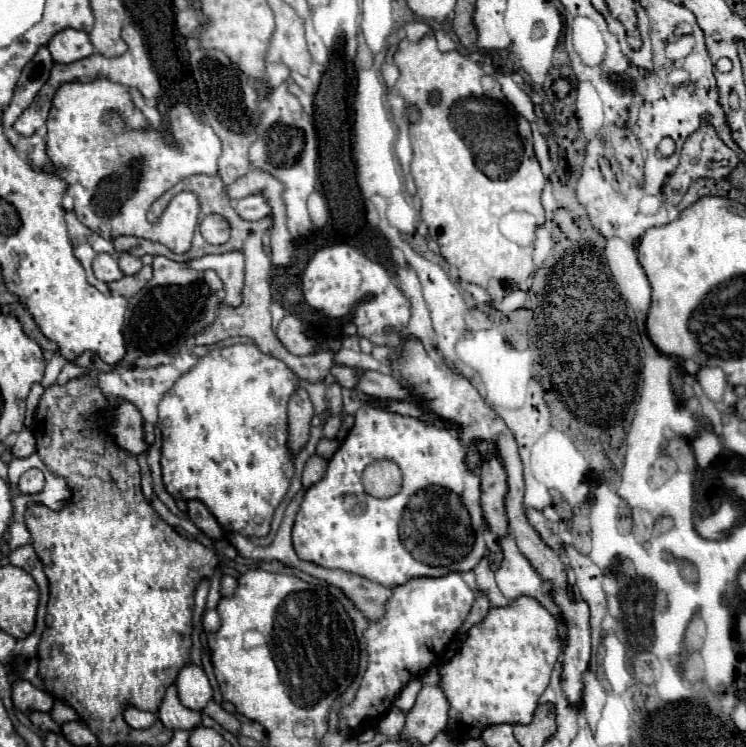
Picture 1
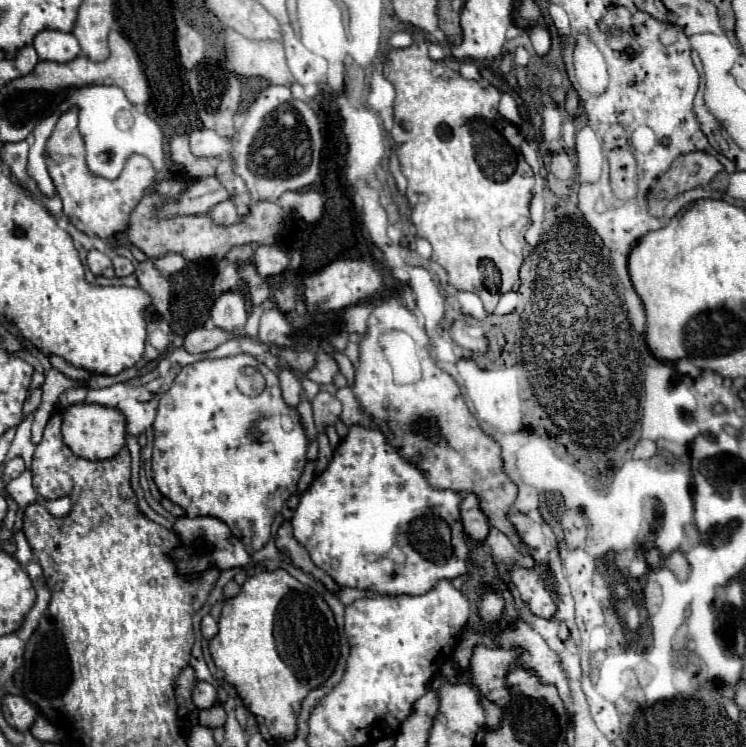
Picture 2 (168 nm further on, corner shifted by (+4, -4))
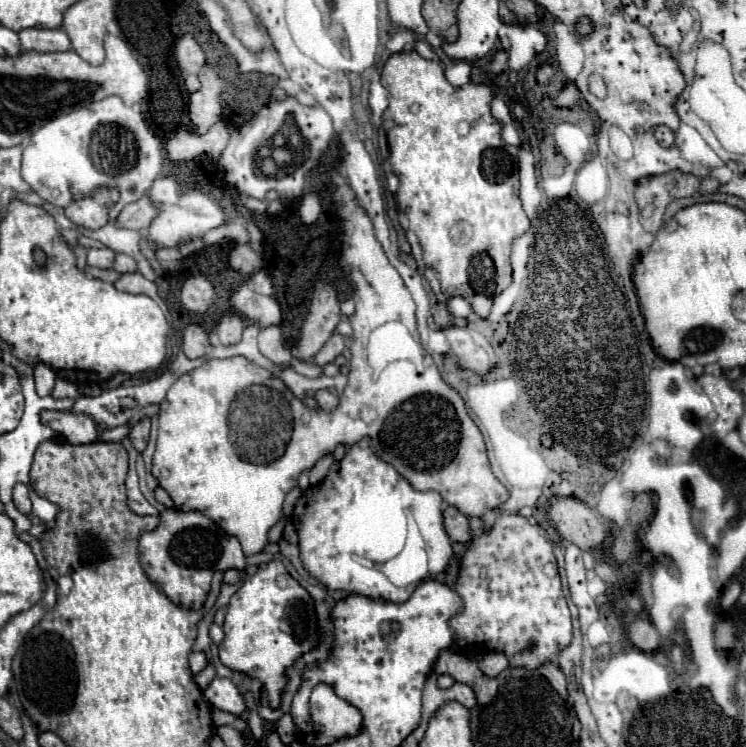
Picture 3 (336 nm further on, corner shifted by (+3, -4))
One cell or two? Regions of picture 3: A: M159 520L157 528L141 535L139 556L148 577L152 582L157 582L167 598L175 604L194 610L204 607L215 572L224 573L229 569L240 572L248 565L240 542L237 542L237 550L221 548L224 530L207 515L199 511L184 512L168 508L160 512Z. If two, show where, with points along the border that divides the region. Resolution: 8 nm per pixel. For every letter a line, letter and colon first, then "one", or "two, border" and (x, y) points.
A: one

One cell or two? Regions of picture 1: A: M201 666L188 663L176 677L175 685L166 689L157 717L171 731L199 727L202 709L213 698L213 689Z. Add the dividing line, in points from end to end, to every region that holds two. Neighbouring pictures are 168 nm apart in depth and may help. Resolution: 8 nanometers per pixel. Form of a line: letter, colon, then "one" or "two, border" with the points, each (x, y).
A: two, border (175, 685), (179, 701), (185, 707), (200, 713)

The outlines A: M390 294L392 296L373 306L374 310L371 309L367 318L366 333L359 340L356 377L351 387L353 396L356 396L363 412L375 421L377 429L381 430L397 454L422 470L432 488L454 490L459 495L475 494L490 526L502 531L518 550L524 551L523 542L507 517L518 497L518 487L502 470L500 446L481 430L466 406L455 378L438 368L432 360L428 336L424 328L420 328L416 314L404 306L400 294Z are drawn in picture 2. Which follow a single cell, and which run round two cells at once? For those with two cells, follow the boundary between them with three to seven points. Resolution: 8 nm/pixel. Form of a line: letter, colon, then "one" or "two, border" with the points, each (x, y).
A: one

